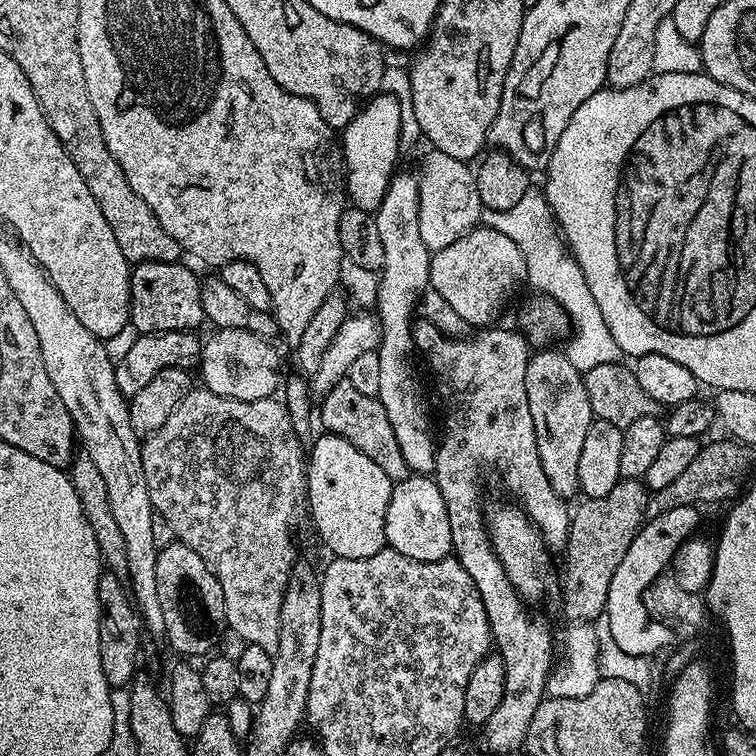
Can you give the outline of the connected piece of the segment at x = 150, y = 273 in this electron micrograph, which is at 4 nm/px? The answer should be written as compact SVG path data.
M146 262L137 264L130 272L130 322L137 333L191 332L205 323L202 310L201 281L184 262Z

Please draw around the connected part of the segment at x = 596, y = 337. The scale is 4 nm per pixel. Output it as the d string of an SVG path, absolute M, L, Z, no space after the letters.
M532 186L526 190L526 194L508 210L485 211L483 223L506 234L506 238L514 238L526 262L527 283L533 284L539 295L554 298L568 311L571 328L566 351L576 369L583 374L594 370L594 366L621 363L620 347L614 342L614 334L610 334L610 326L606 326L606 318L602 318L602 310L598 310L598 302L594 302L594 294L590 294L590 286L586 286L586 274L582 274L582 266L578 266L565 245L547 195L537 188Z

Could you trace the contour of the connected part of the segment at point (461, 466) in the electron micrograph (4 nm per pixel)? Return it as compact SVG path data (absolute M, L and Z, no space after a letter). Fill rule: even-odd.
M420 318L412 325L412 342L432 371L440 412L444 415L444 433L439 433L436 446L434 479L438 490L442 490L446 514L450 514L454 555L466 574L474 578L474 586L478 586L482 606L486 606L486 616L492 624L492 639L506 662L506 690L498 710L482 725L484 744L492 752L516 752L524 748L534 710L546 698L548 678L554 668L552 628L542 617L528 612L529 605L520 599L494 554L488 541L486 512L480 509L480 474L488 464L500 469L505 488L510 495L520 496L519 503L540 529L549 549L560 550L567 545L572 518L569 501L550 486L538 454L530 398L526 398L530 345L519 330L496 327L485 327L477 331L477 336L457 338L445 336L438 326Z

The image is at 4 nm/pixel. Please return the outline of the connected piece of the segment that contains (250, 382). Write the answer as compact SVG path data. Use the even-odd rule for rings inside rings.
M222 328L213 333L209 340L203 341L198 357L203 387L235 400L266 400L275 393L272 392L275 388L277 391L281 387L280 356L265 337L233 328Z

